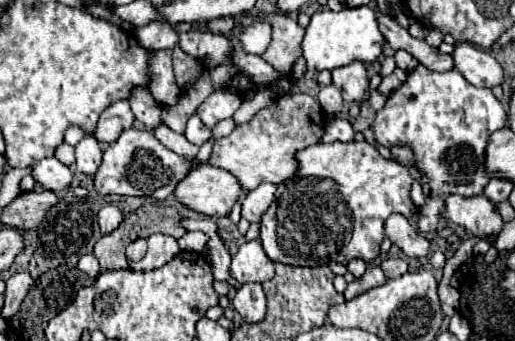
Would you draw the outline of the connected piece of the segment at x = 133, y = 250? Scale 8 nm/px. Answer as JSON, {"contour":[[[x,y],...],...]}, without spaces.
{"contour":[[[137,239],[127,247],[127,259],[129,261],[139,261],[139,259],[145,257],[145,251],[147,251],[147,241],[145,239]]]}

